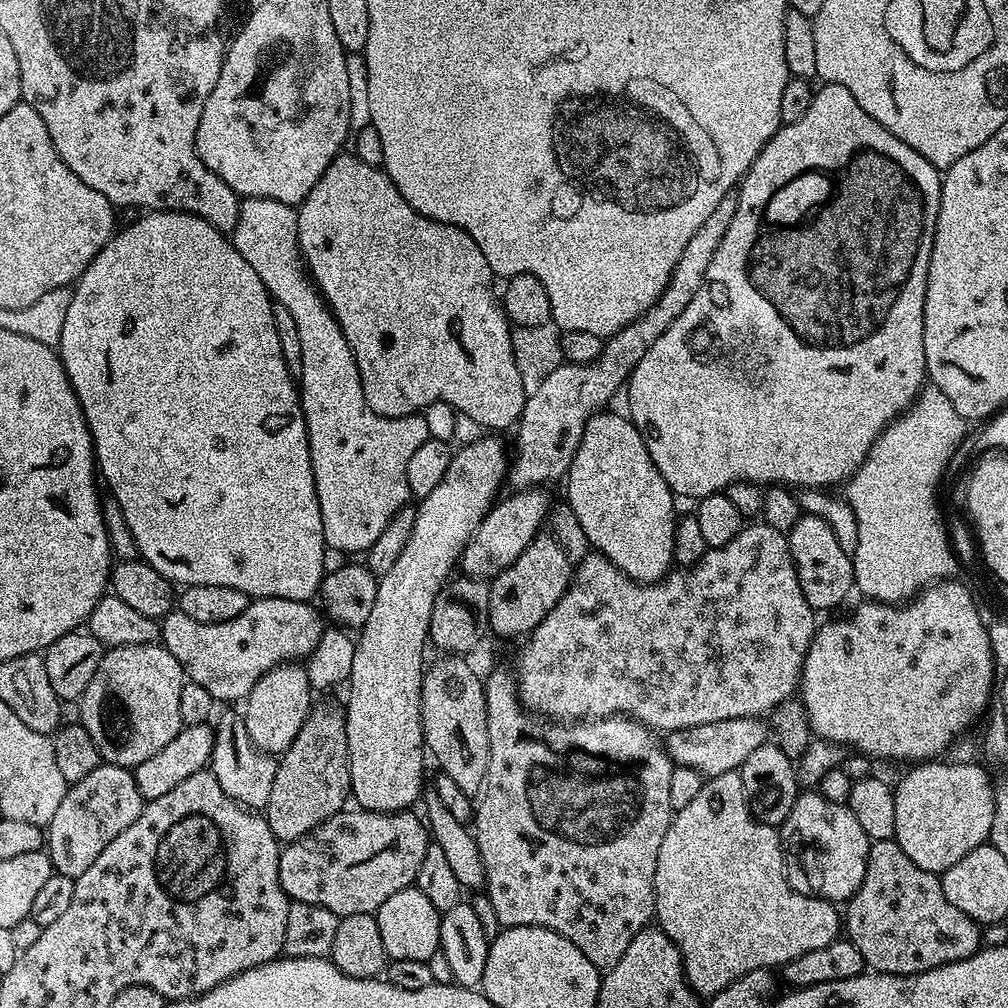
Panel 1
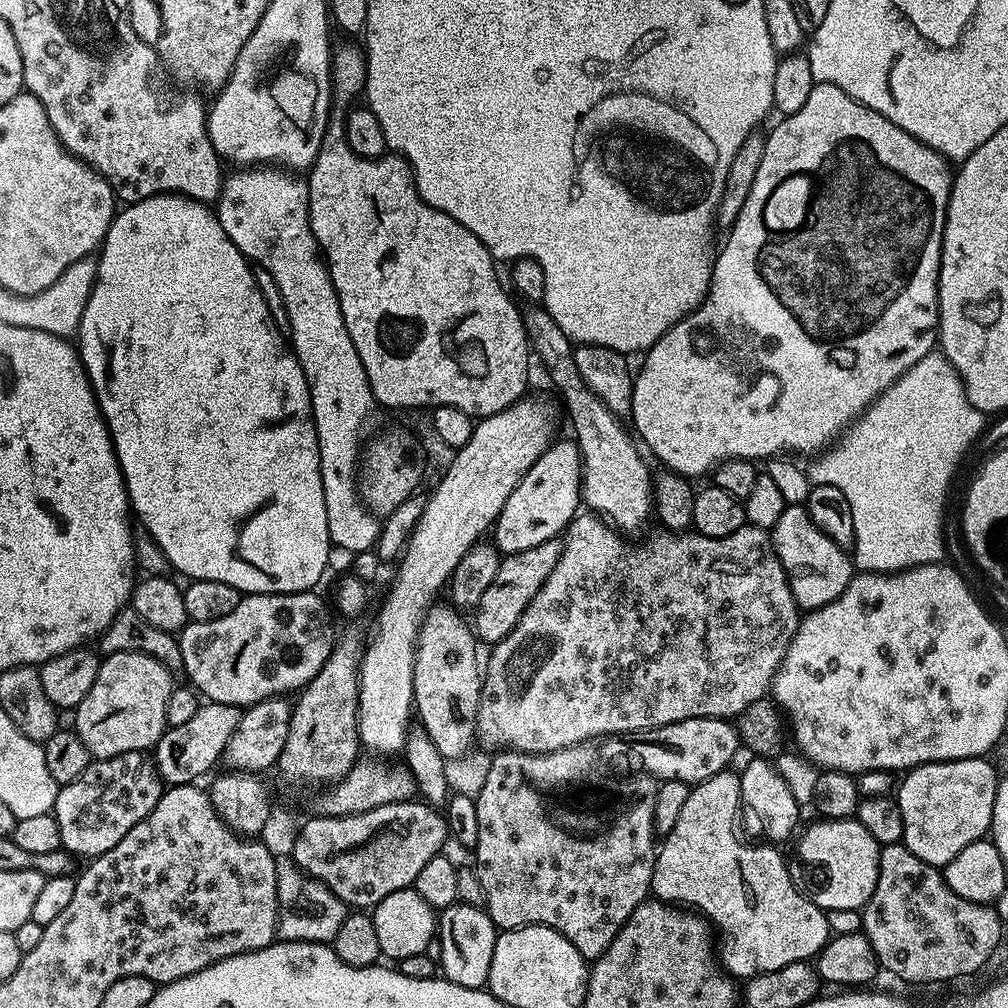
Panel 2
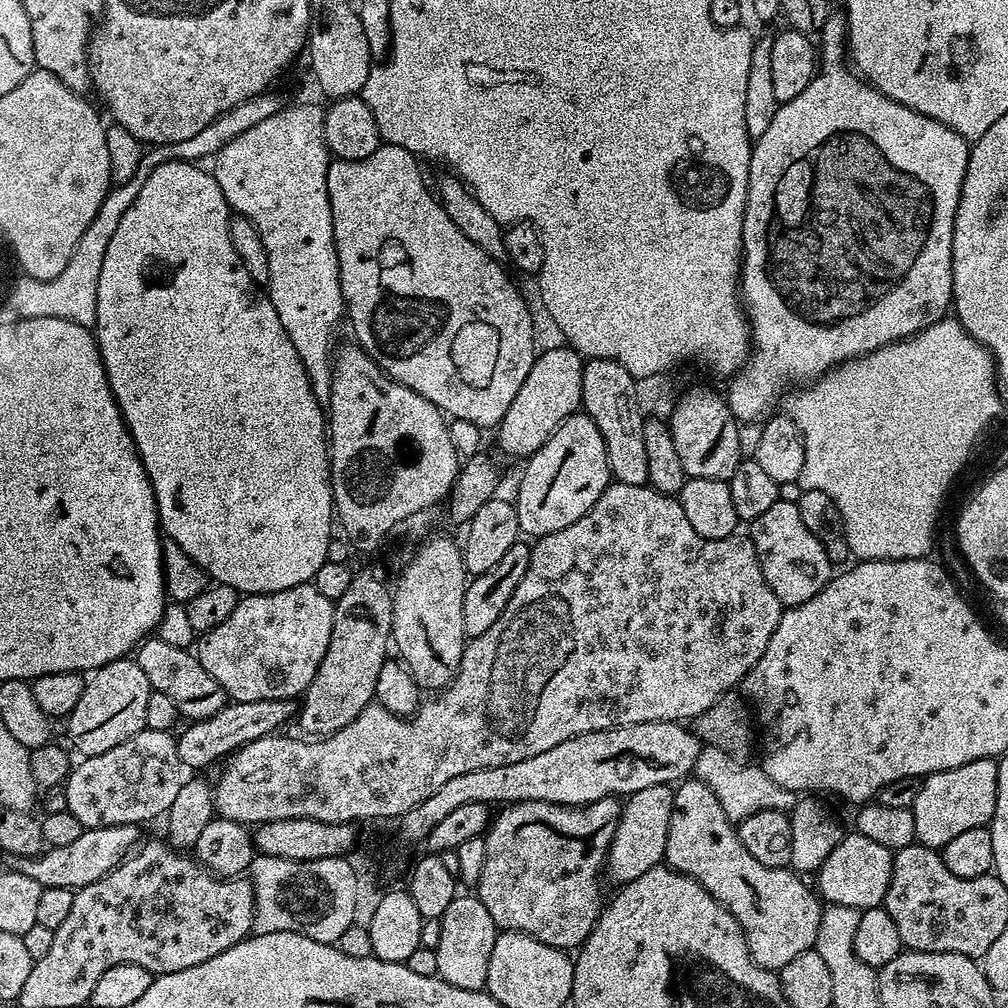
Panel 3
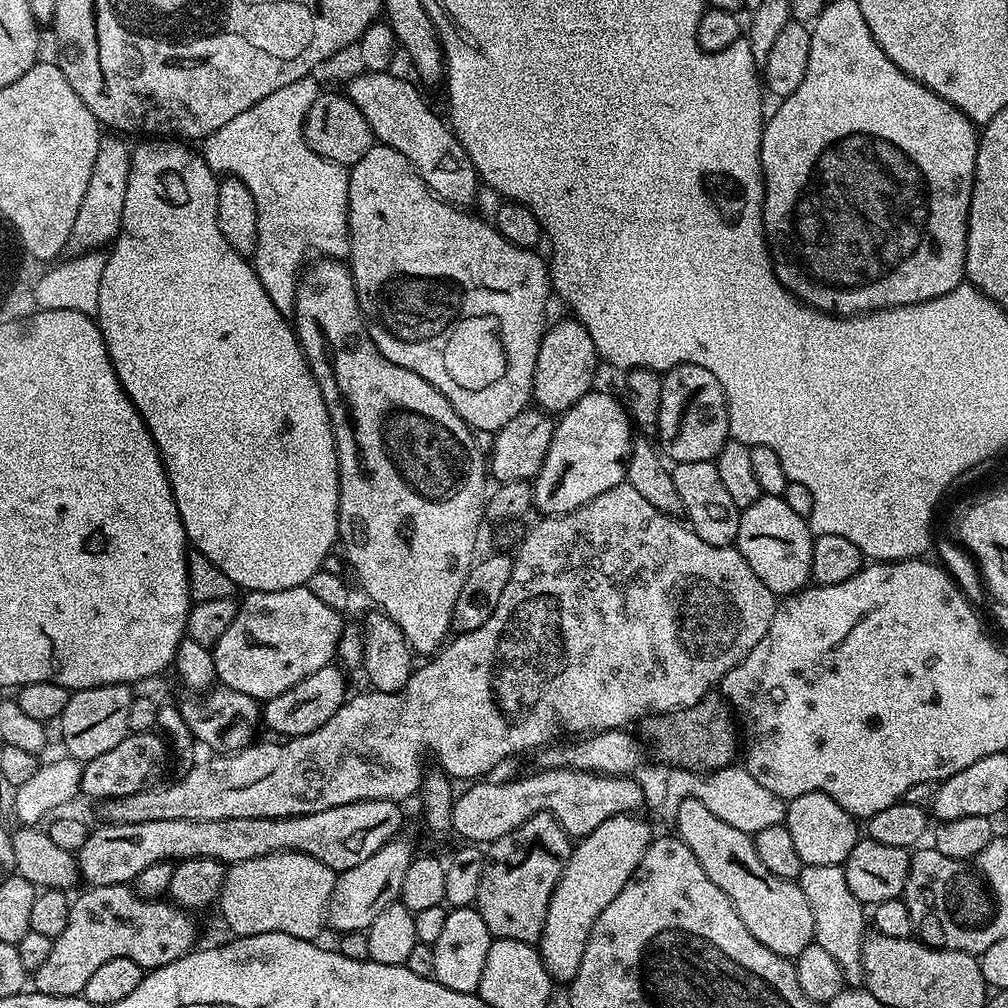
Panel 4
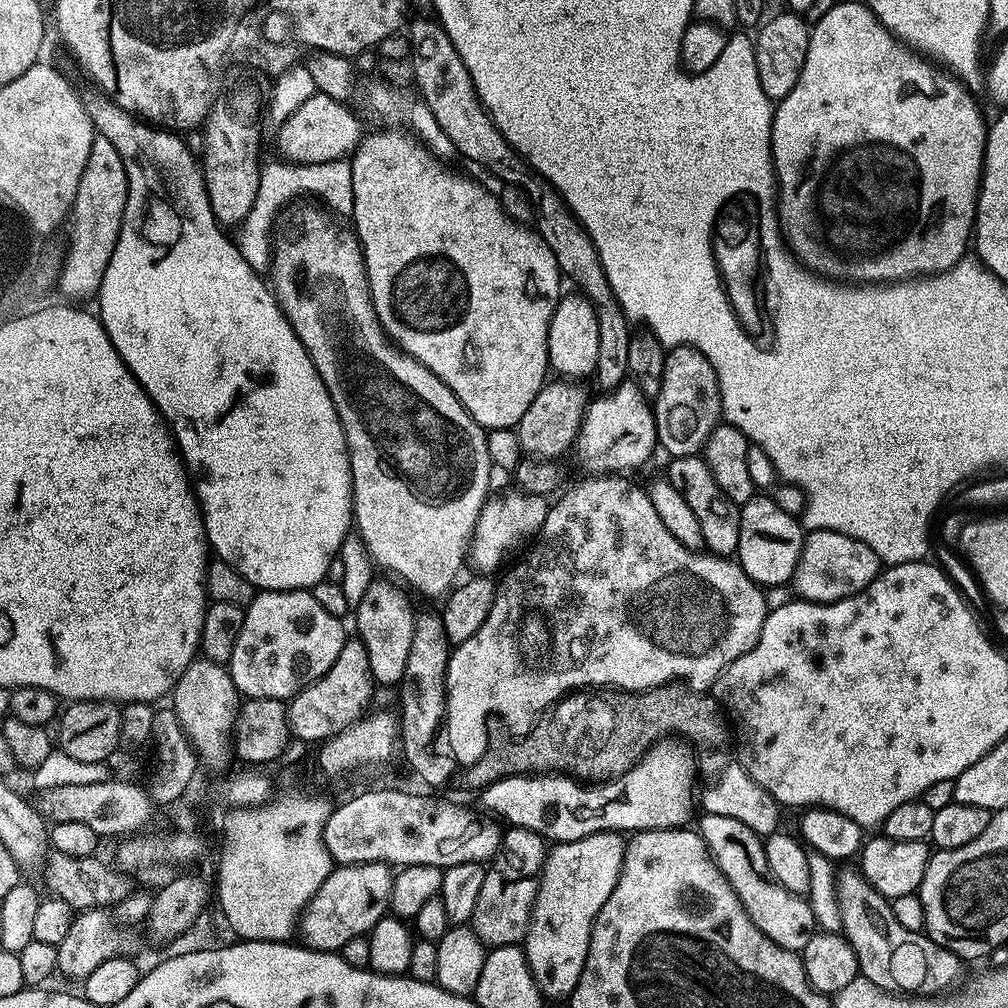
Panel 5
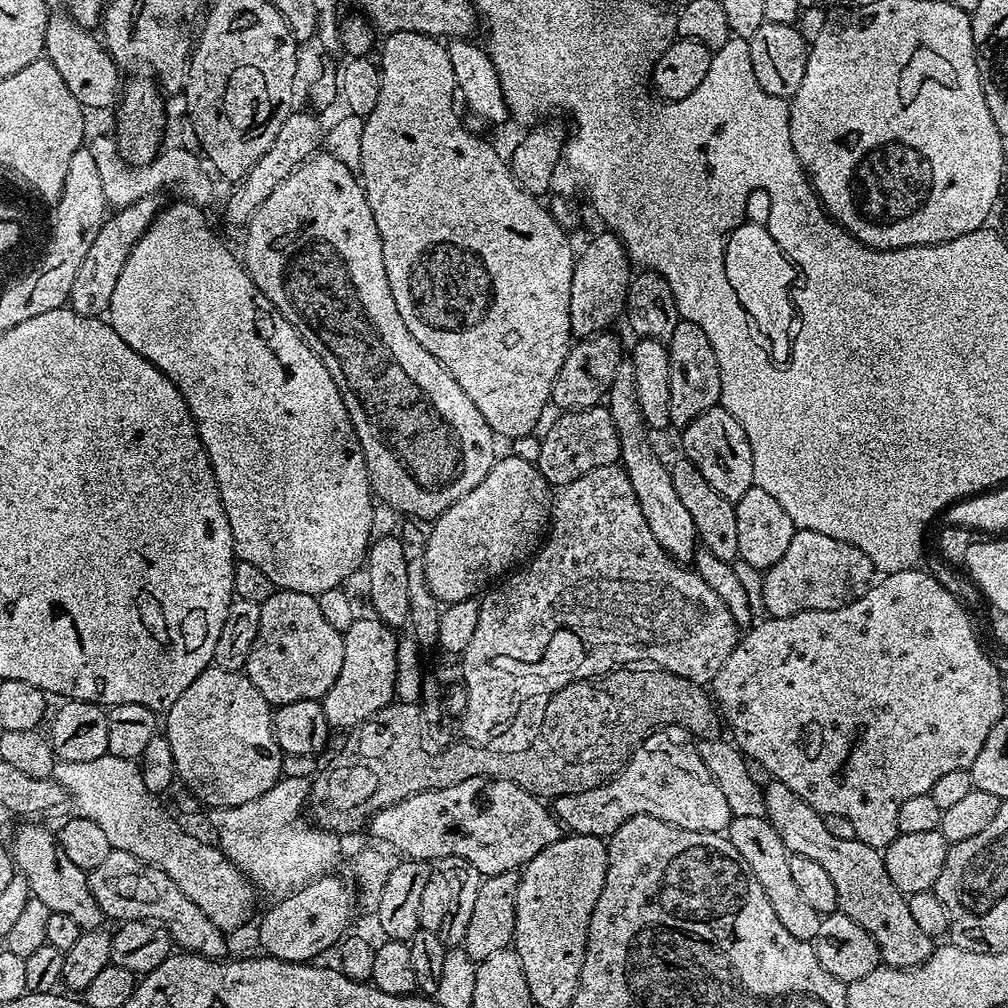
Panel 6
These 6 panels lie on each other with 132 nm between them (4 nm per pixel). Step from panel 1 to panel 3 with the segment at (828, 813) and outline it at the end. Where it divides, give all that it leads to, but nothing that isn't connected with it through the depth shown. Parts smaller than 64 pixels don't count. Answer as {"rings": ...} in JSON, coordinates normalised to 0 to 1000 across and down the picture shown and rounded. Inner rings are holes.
{"rings":[[[846,824],[844,828],[837,827],[827,843],[824,843],[823,849],[815,855],[808,869],[809,880],[822,898],[830,897],[852,903],[874,900],[883,879],[886,842],[871,839],[871,835],[859,831],[851,824]]]}

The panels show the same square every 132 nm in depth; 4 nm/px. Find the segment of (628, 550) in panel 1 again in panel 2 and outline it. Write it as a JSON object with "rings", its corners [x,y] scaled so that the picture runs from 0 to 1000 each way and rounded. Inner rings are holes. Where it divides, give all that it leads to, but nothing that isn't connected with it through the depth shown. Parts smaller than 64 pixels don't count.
{"rings":[[[528,300],[523,305],[518,313],[527,348],[544,368],[549,383],[556,388],[563,417],[571,428],[569,436],[578,454],[578,499],[584,500],[588,509],[598,510],[614,523],[635,519],[648,505],[648,469],[639,461],[636,445],[633,442],[631,445],[612,414],[583,386],[581,379],[577,379],[577,371],[573,371],[573,363],[567,354],[568,338],[563,336],[558,323],[546,315],[539,301]]]}

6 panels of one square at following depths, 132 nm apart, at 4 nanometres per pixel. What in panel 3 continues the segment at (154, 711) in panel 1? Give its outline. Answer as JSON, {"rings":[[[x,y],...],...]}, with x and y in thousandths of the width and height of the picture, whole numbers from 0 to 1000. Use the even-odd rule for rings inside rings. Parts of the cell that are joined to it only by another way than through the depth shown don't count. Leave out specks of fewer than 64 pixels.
{"rings":[[[124,653],[114,655],[105,661],[95,664],[84,674],[81,692],[77,692],[77,700],[67,710],[67,729],[66,733],[71,734],[70,741],[79,745],[80,751],[102,748],[105,744],[112,744],[113,740],[125,736],[133,728],[145,722],[145,699],[149,697],[149,673],[141,669],[141,661],[137,661],[134,654]]]}

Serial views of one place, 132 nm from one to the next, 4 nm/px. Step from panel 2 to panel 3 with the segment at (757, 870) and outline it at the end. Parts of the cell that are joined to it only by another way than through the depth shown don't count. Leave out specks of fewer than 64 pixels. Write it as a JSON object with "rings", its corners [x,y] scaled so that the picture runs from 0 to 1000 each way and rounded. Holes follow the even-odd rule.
{"rings":[[[680,772],[669,782],[659,853],[670,865],[692,874],[717,901],[728,907],[752,958],[773,962],[807,939],[815,897],[811,886],[805,880],[802,882],[785,860],[756,859],[736,839],[730,823],[731,818],[720,812],[720,804],[712,798],[708,784],[694,774]]]}

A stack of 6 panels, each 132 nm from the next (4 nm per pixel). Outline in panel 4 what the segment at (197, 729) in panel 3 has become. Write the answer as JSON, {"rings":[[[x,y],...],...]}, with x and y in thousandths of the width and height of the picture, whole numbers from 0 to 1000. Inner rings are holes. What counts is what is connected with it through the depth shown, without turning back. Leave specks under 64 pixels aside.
{"rings":[[[332,658],[324,659],[319,661],[319,665],[312,665],[312,669],[308,669],[308,673],[300,673],[300,677],[288,681],[288,685],[261,695],[261,721],[275,726],[278,729],[275,731],[289,732],[308,728],[312,724],[323,720],[323,716],[327,716],[327,712],[331,712],[331,708],[335,708],[335,704],[341,699],[342,693],[346,689],[341,670],[343,667],[340,662],[334,661]]]}

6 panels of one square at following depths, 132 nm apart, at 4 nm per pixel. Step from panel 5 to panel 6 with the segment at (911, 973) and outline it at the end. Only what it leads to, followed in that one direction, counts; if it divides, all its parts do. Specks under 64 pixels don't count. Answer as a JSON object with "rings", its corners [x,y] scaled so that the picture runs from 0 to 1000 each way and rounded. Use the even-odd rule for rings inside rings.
{"rings":[[[769,772],[757,779],[758,810],[772,823],[778,838],[788,849],[799,849],[812,855],[823,867],[827,883],[831,883],[832,904],[838,905],[851,919],[865,928],[873,943],[874,953],[883,960],[903,960],[913,956],[927,939],[926,930],[911,923],[911,915],[903,908],[901,889],[892,885],[879,867],[874,842],[851,832],[831,831],[819,821],[818,811],[808,805],[784,780]]]}

